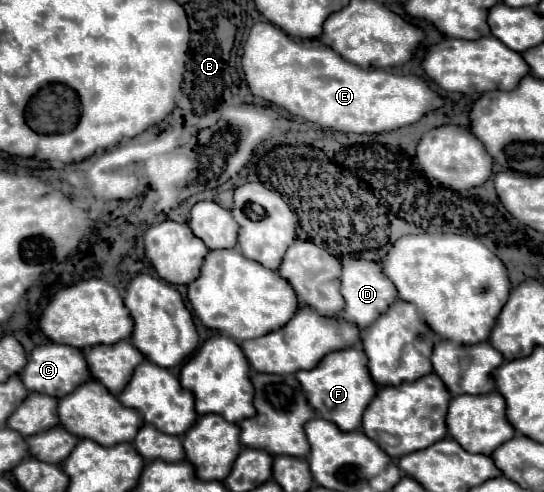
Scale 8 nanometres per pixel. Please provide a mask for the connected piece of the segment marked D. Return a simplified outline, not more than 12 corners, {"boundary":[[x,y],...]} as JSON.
{"boundary":[[344,260],[342,318],[360,330],[396,300],[378,262]]}

